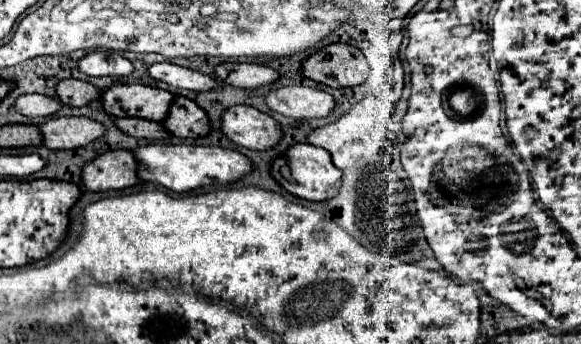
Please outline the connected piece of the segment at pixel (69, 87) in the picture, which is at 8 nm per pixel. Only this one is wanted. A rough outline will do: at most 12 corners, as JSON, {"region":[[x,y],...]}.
{"region":[[80,79],[58,83],[58,99],[84,107],[100,99],[104,89]]}

